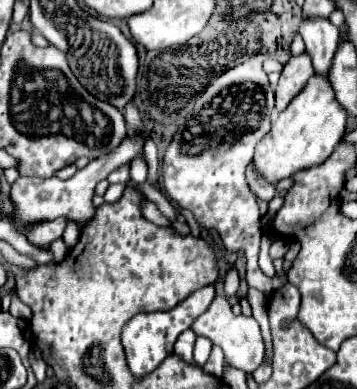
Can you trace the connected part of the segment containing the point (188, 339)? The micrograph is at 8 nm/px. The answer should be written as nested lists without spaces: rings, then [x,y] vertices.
[[[182,331],[180,335],[178,335],[178,339],[176,339],[176,345],[174,345],[174,353],[176,355],[182,355],[186,361],[192,361],[194,363],[194,359],[192,359],[192,349],[194,349],[194,341],[196,341],[196,335],[194,335],[194,331]]]

